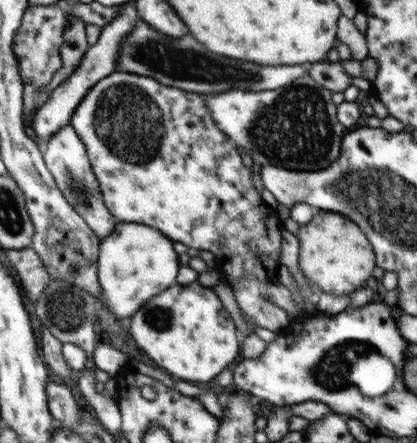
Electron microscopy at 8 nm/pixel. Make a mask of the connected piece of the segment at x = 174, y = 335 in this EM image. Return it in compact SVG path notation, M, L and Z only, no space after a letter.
M198 281L185 285L173 285L173 289L161 292L159 296L153 296L146 301L133 314L129 320L133 344L147 355L150 361L167 372L175 380L184 382L209 382L217 378L217 375L233 363L233 359L239 355L237 335L235 335L235 323L229 315L229 311L223 307L219 297L209 291L207 287L199 284Z

